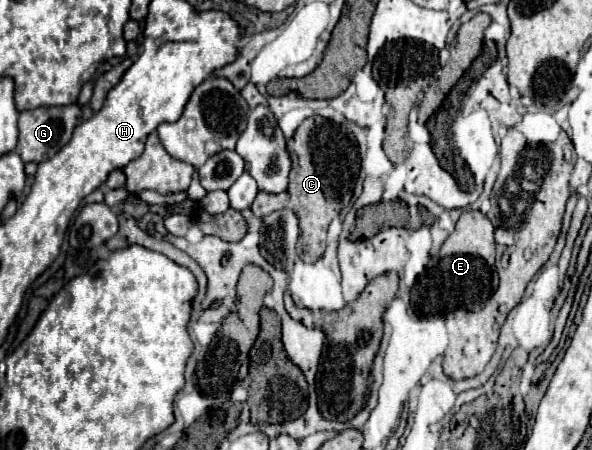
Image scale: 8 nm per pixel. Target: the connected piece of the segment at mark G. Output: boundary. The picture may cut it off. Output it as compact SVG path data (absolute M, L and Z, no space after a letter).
M76 104L68 106L38 106L32 110L20 112L18 128L20 128L20 140L16 146L16 154L24 162L42 162L52 158L64 144L68 144L74 126L80 120L80 108Z

